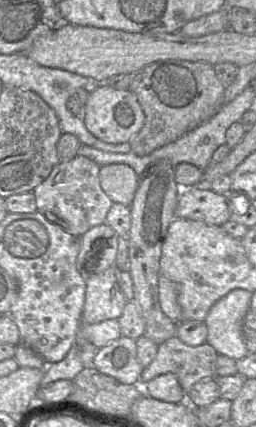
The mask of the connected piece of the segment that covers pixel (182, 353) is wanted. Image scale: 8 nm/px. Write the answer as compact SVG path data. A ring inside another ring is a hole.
M174 335L159 345L156 357L143 369L139 384L147 383L160 374L173 373L177 376L178 381L187 396L187 392L192 386L202 379L215 379L216 377L222 377L216 376L217 357L218 352L207 342L199 346L189 346Z

